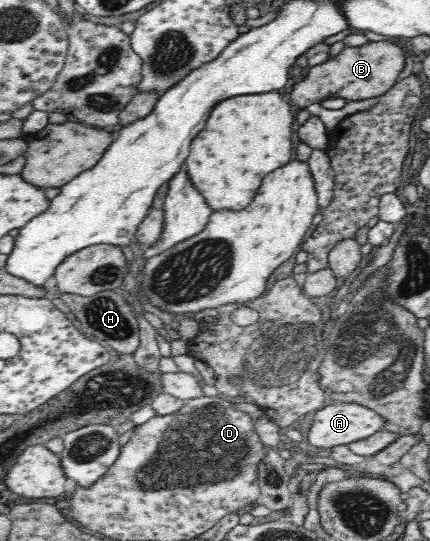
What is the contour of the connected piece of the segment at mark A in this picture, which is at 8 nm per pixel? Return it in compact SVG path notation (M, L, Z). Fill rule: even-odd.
M328 402L317 410L306 439L315 448L331 449L367 438L384 426L385 419L370 408L354 402Z

